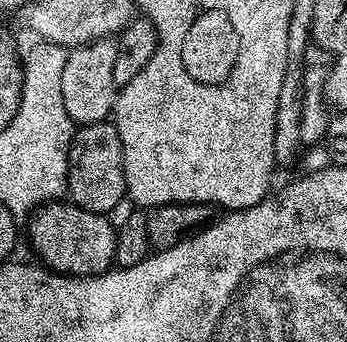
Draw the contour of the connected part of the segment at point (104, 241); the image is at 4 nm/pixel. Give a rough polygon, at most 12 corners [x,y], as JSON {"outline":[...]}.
{"outline":[[58,199],[28,218],[40,264],[67,277],[114,268],[103,213]]}

